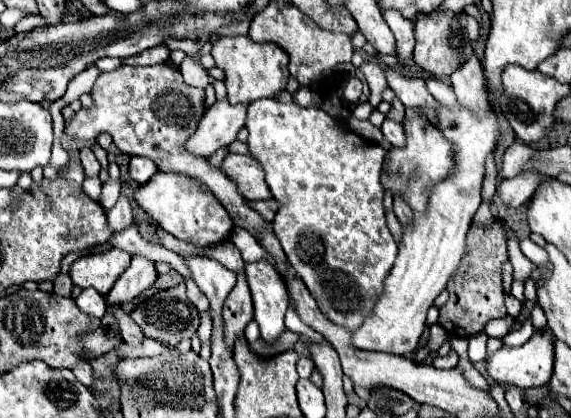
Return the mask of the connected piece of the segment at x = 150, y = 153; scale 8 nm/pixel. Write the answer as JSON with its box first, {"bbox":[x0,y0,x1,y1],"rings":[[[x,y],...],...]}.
{"bbox":[66,65,270,241],"rings":[[[122,65],[112,73],[100,73],[92,91],[94,105],[82,109],[74,115],[72,121],[66,121],[66,135],[78,139],[96,139],[100,133],[110,133],[114,145],[126,155],[142,155],[156,161],[160,171],[178,171],[194,179],[200,179],[224,205],[236,227],[246,229],[258,241],[264,229],[270,229],[268,223],[258,211],[254,211],[248,201],[238,193],[238,185],[230,179],[220,167],[212,167],[206,157],[192,155],[186,151],[186,141],[194,135],[200,119],[204,117],[204,89],[190,87],[184,83],[182,73],[170,65],[152,65],[152,67],[130,67]]]}

